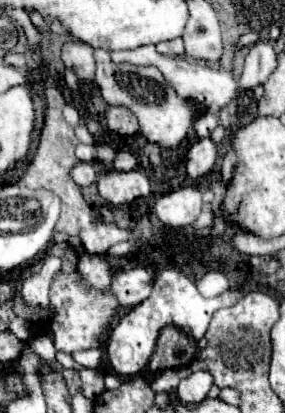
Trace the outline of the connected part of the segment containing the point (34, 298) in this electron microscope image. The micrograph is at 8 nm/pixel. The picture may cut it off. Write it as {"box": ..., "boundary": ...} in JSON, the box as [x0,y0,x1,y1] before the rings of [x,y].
{"box":[22,256,60,308],"boundary":[[[50,256],[42,264],[42,270],[24,282],[22,296],[24,296],[26,304],[36,306],[36,308],[48,306],[48,290],[50,290],[58,272],[60,272],[60,258]]]}

